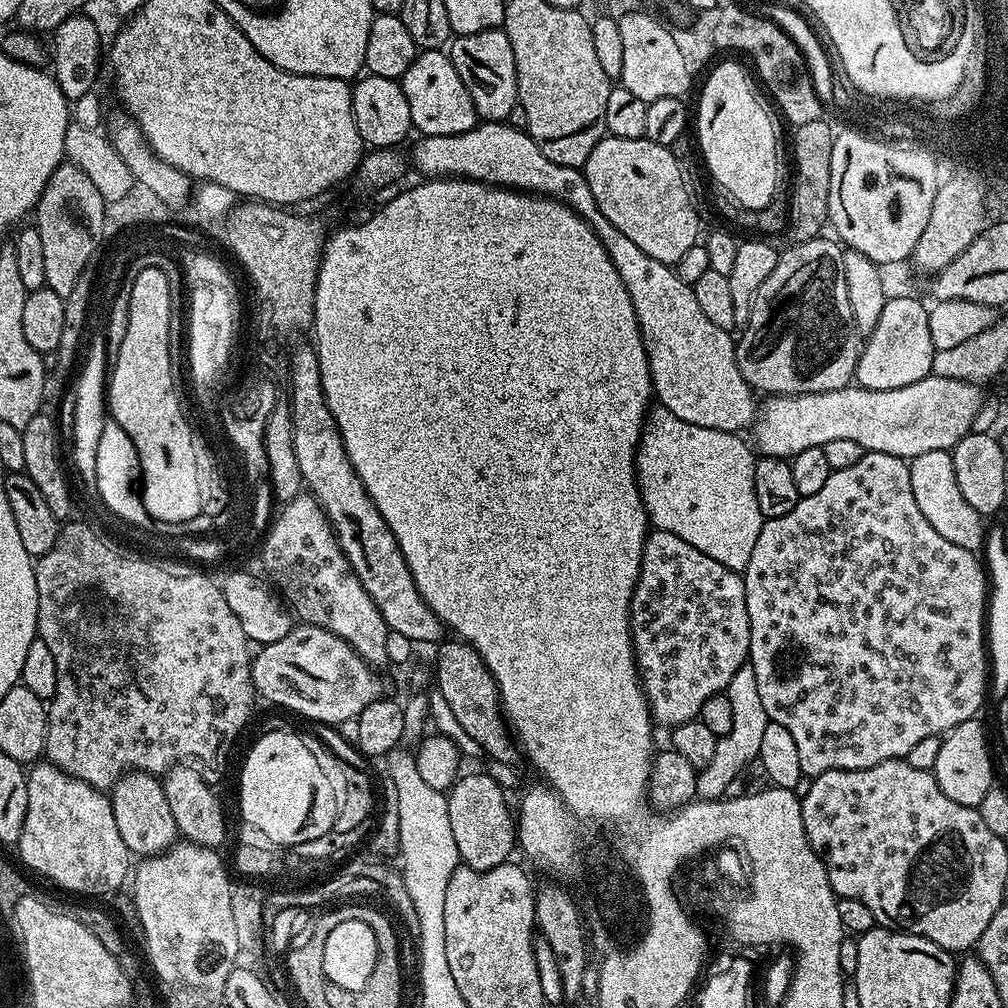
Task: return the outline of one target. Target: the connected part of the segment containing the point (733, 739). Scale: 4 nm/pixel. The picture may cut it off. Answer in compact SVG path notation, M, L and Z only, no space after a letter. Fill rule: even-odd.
M745 666L730 678L726 695L730 698L731 719L730 734L719 737L714 746L714 758L710 758L698 772L698 796L702 800L719 800L729 791L728 787L739 776L745 775L745 768L752 758L762 750L762 733L770 723L766 706L758 694L758 678L751 666Z

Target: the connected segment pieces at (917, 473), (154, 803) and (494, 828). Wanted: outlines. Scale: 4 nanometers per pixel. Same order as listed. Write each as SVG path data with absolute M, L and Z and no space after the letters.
M929 450L926 454L918 454L911 457L908 469L910 470L910 487L914 490L914 502L918 502L918 510L922 510L926 522L930 522L930 526L934 526L934 530L938 530L938 534L942 534L946 542L954 542L954 546L962 546L962 550L979 553L986 544L986 527L984 528L986 520L978 514L978 510L974 510L974 506L970 506L970 502L966 502L962 489L958 487L958 478L954 478L951 451Z
M130 771L110 790L114 822L122 842L126 843L129 853L142 858L160 855L177 841L179 832L174 814L171 813L170 802L166 799L163 781L149 772Z
M488 774L461 775L447 793L450 830L453 831L454 844L458 848L461 863L470 869L485 872L494 866L507 863L508 855L515 851L518 840L516 818L508 806L506 796L497 780Z

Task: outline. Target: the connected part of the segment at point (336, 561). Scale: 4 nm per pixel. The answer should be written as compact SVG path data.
M311 494L296 496L281 508L284 509L280 517L271 521L268 536L262 542L267 579L303 623L330 630L330 634L345 640L367 664L383 669L383 664L389 663L386 654L390 642L388 627L344 557L324 509Z

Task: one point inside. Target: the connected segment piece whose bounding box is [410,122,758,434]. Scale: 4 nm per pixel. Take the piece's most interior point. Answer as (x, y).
(693, 368)

